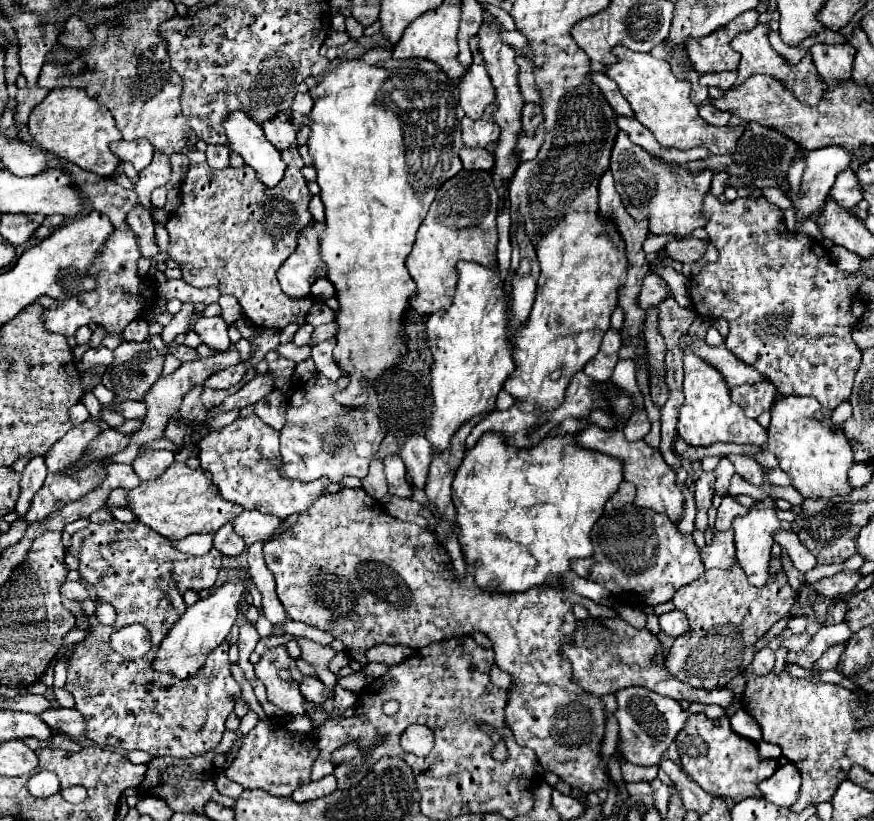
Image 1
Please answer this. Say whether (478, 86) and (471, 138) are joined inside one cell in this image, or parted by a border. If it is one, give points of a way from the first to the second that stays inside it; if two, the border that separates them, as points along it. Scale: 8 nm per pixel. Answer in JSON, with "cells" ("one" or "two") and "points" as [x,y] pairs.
{"cells":"two","points":[[465,116],[470,117],[470,119],[478,120],[483,117],[485,108],[490,103],[495,102]]}

